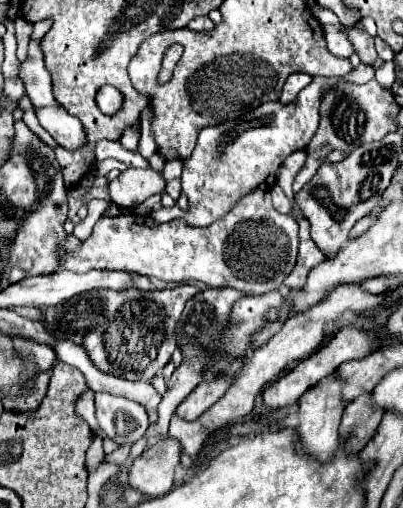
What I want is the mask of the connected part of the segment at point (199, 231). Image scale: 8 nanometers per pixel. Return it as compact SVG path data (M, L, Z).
M253 191L235 203L235 207L213 221L207 227L191 227L183 219L173 219L167 223L157 223L151 217L125 213L117 217L101 217L93 233L81 243L77 251L63 251L61 265L69 271L87 273L91 269L119 269L119 271L135 271L145 277L155 277L161 281L199 281L209 287L235 287L247 295L261 295L267 291L275 291L281 287L285 277L291 273L297 261L299 247L299 225L291 215L279 213L271 203L269 191Z

